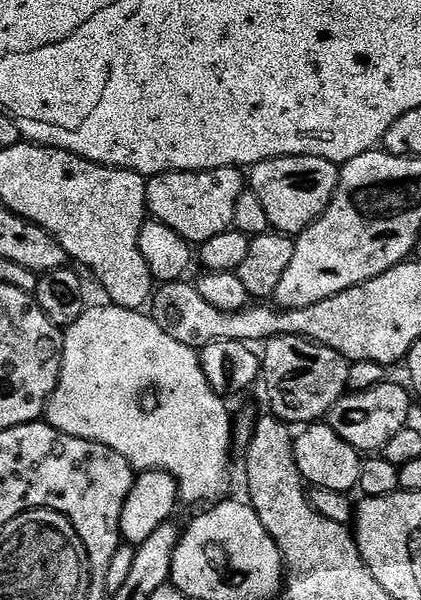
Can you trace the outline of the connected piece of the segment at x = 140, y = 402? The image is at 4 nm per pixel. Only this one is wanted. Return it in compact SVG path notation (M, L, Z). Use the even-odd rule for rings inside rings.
M107 305L108 307L89 306L78 317L74 325L70 325L63 332L64 336L64 360L60 370L60 380L54 389L54 393L48 399L46 408L46 421L54 429L66 433L70 437L82 437L86 441L94 441L114 449L114 453L122 456L132 467L133 472L141 471L165 471L174 477L176 490L181 496L184 495L220 495L228 487L228 466L232 463L232 425L234 422L233 412L228 412L225 400L214 389L210 389L210 381L206 381L206 373L202 373L200 356L197 348L182 345L182 341L174 341L174 337L166 337L162 329L154 322L151 314L143 310L127 311L124 307Z

